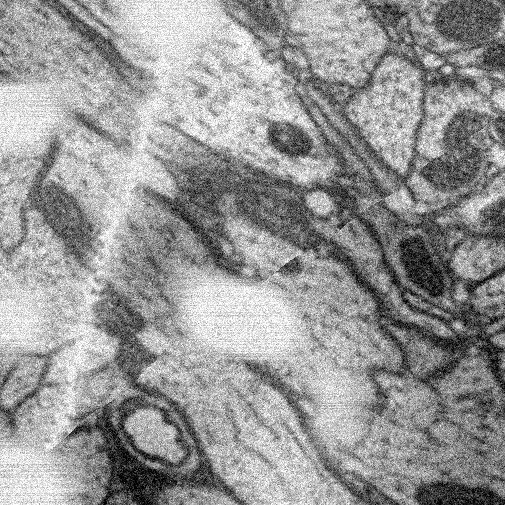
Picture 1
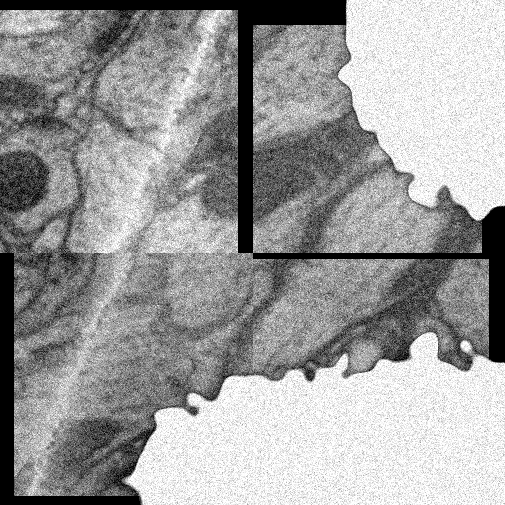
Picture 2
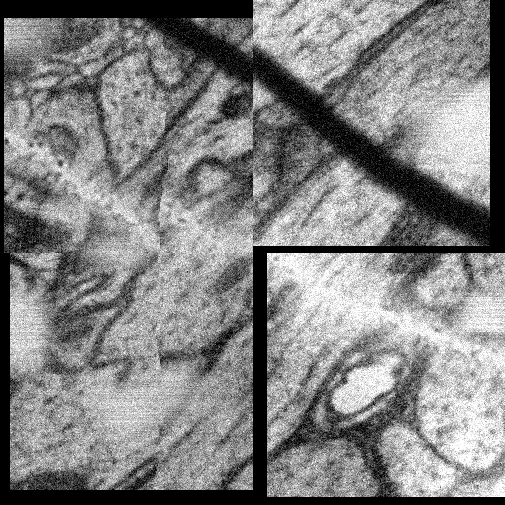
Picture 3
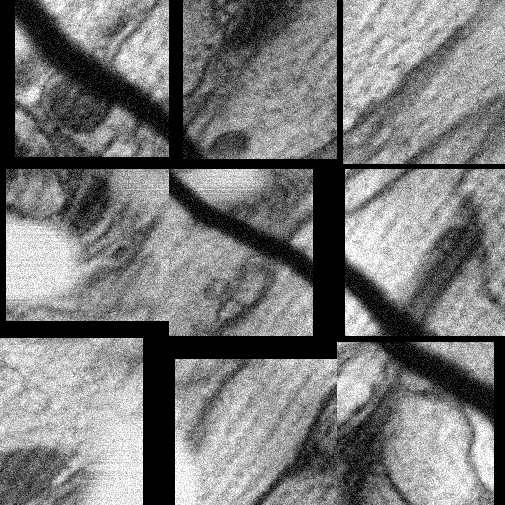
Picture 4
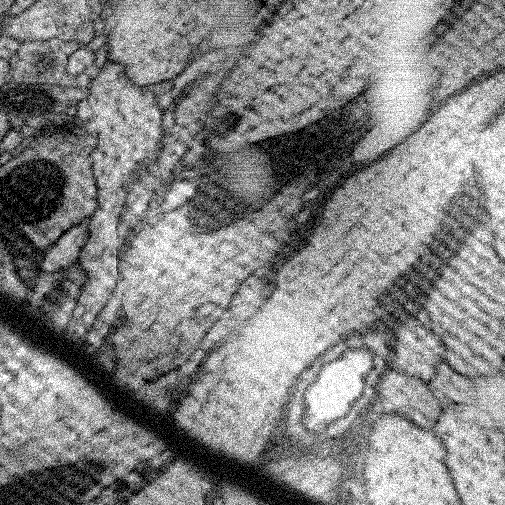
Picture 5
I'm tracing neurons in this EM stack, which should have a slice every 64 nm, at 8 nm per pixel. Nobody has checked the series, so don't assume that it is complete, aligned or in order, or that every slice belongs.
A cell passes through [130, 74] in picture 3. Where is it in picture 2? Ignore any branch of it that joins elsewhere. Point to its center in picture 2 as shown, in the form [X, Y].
[117, 171]

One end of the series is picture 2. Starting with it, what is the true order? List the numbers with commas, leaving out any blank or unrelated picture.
2, 5, 4, 1, 3

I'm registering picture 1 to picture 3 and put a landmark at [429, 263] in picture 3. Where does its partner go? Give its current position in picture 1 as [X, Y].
[112, 325]

